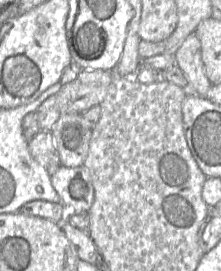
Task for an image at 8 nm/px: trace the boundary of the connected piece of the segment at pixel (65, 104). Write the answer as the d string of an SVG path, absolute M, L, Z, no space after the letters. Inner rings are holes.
M82 69L70 83L63 85L56 94L62 114L83 113L100 104L113 80L113 73L98 69Z

